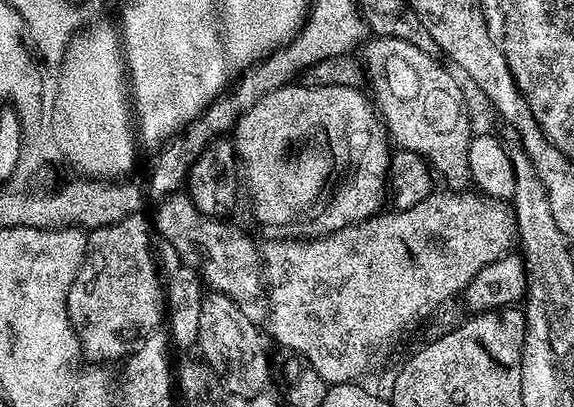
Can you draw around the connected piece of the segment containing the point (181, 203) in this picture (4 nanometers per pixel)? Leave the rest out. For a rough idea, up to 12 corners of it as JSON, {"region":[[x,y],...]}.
{"region":[[437,189],[307,240],[184,192],[156,233],[329,384],[520,241]]}

